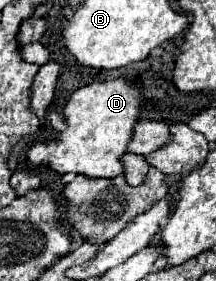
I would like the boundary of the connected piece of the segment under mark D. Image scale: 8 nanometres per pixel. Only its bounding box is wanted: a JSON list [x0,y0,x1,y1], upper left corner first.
[27,79,143,177]

